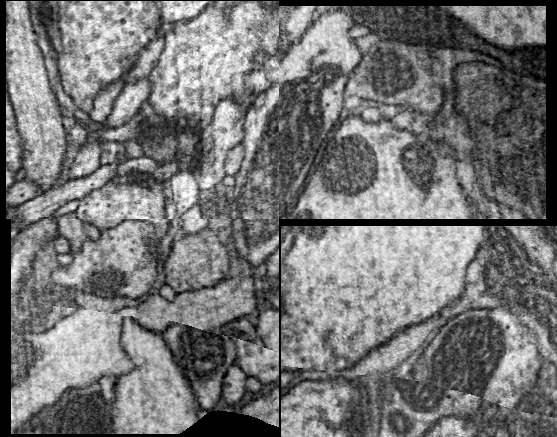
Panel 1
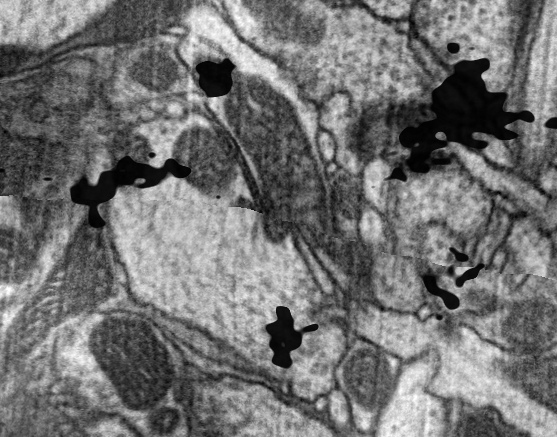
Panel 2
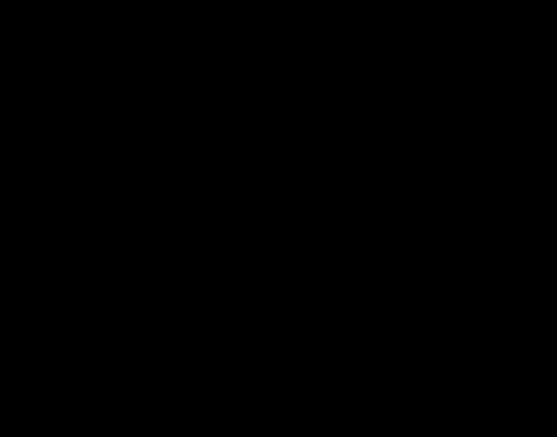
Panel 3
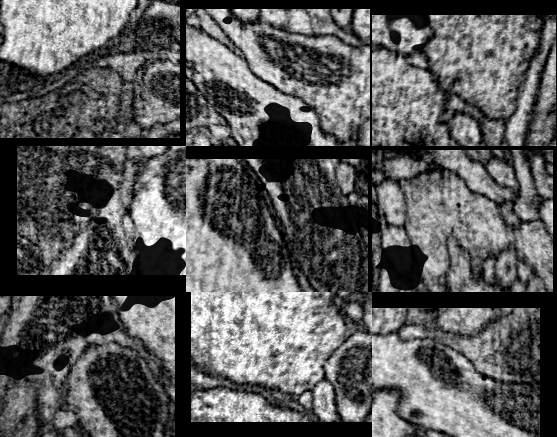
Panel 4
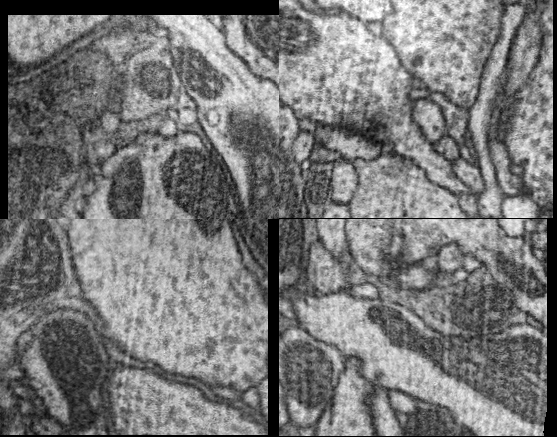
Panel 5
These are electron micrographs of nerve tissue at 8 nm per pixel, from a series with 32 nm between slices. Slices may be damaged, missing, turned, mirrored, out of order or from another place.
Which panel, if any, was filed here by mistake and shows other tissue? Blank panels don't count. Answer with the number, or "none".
none

